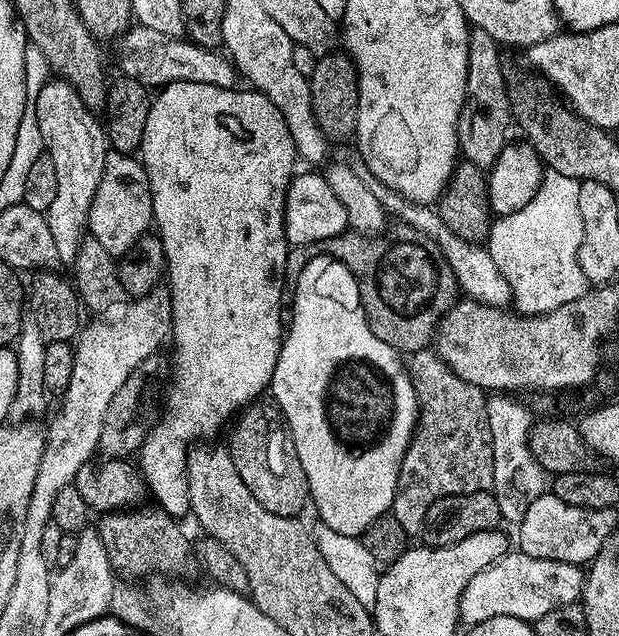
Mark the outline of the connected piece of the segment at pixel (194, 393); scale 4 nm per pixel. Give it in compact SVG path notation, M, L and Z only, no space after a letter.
M175 82L169 86L163 87L153 97L152 107L150 108L150 116L146 116L146 132L142 136L142 144L138 151L138 157L141 162L144 163L146 168L146 176L150 180L150 192L152 193L152 220L154 223L155 233L160 235L162 240L162 248L166 252L166 260L168 261L168 269L166 271L166 285L169 294L172 295L172 333L170 335L170 347L172 346L172 387L168 390L168 399L163 399L162 413L159 415L158 421L152 430L146 436L146 440L141 444L138 451L138 469L143 477L144 485L147 493L156 497L155 505L159 509L165 510L171 518L180 520L183 519L183 514L187 515L190 510L190 492L188 491L188 455L190 453L190 447L197 440L208 440L211 434L216 434L220 429L227 427L229 423L237 417L238 414L245 407L250 406L261 397L260 394L269 389L272 384L272 377L274 376L274 368L278 364L278 356L280 355L280 344L284 341L284 335L286 333L285 319L280 319L280 313L285 313L286 310L286 294L284 298L284 281L286 281L286 260L288 259L288 252L290 249L290 243L286 236L286 228L284 227L284 205L288 199L288 189L292 183L294 177L294 171L297 169L296 162L298 163L298 155L296 153L296 145L294 140L290 136L290 128L286 126L286 120L282 118L282 112L278 112L278 108L274 108L274 104L269 100L266 95L257 92L255 89L247 88L248 90L240 90L241 88L233 88L227 90L226 88L214 88L214 84L190 84L189 82Z

